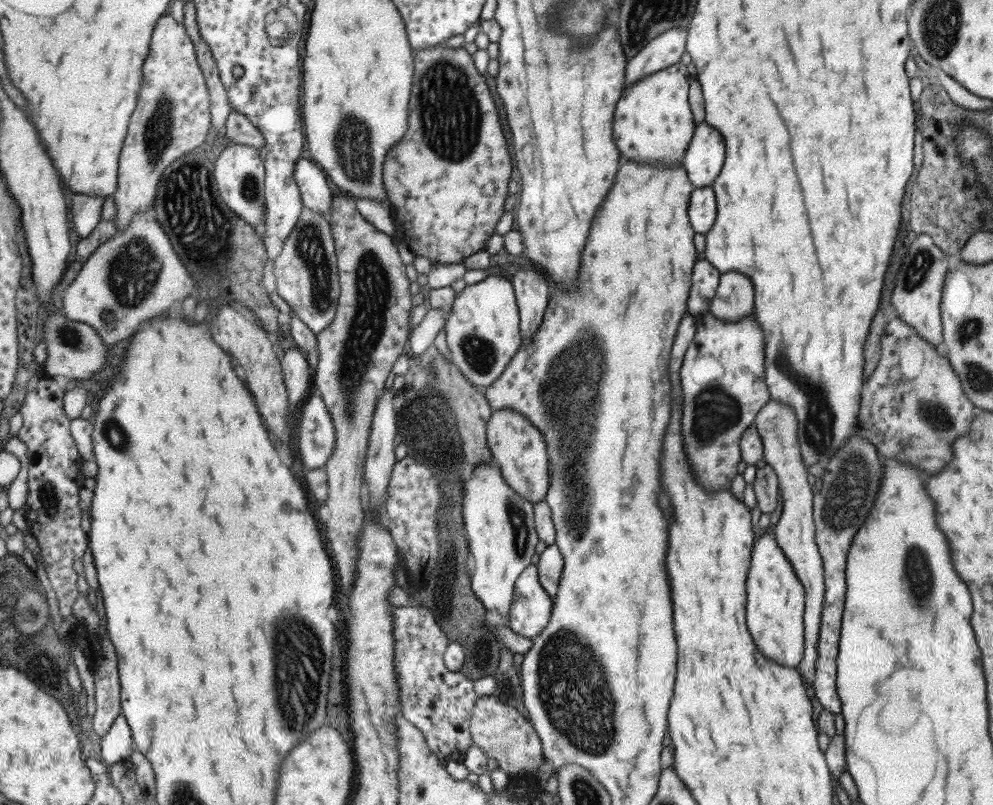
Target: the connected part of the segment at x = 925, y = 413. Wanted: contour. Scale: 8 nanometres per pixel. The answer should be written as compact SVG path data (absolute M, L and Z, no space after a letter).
M899 319L884 324L877 365L859 393L855 427L886 458L916 466L926 476L939 472L951 460L955 440L967 434L975 407L961 390L943 353L923 340Z

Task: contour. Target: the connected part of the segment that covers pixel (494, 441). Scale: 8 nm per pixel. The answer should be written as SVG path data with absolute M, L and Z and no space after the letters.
M515 409L494 411L487 429L492 458L499 465L506 481L532 503L545 499L550 491L548 444L539 429L529 417Z

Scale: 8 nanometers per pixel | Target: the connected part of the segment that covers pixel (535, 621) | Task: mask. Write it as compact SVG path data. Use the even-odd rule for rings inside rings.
M538 565L527 567L518 578L508 624L521 636L538 637L550 623L553 597L540 580Z

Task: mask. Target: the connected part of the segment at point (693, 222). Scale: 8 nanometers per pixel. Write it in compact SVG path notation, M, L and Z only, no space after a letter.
M710 187L694 189L689 196L686 215L694 233L705 235L715 222L715 196Z

